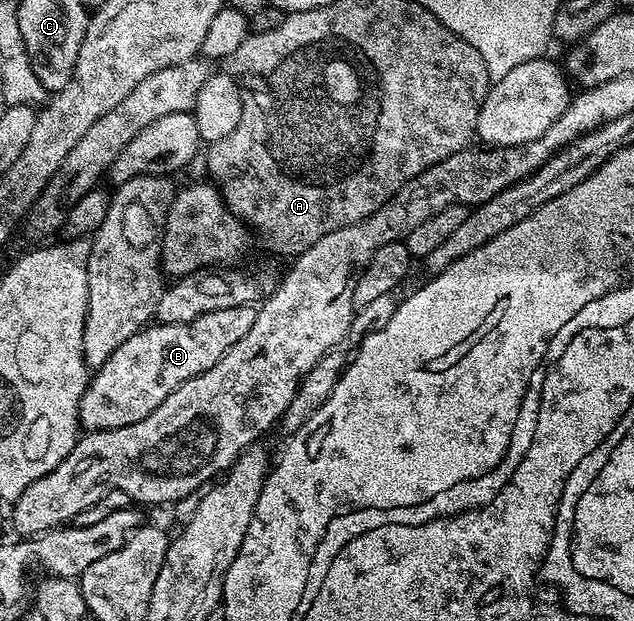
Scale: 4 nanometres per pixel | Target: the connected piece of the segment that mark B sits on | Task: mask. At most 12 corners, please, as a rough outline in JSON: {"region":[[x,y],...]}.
{"region":[[256,305],[149,323],[95,370],[81,430],[130,427],[210,371]]}

